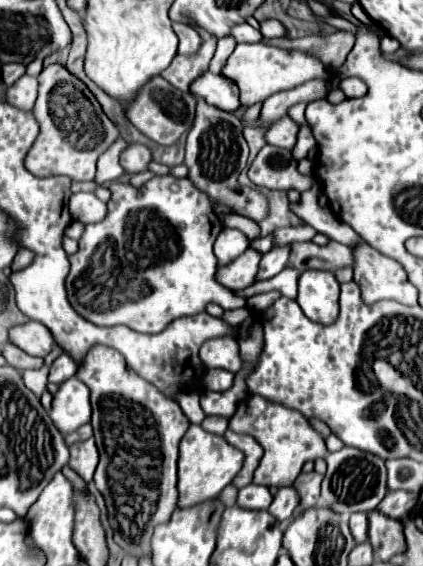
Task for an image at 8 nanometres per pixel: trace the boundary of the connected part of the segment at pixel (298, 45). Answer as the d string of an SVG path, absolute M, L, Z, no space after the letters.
M336 31L328 37L304 37L304 39L290 39L288 37L267 40L263 42L283 49L304 49L304 53L320 59L326 69L338 69L346 55L354 47L354 33L350 31Z

